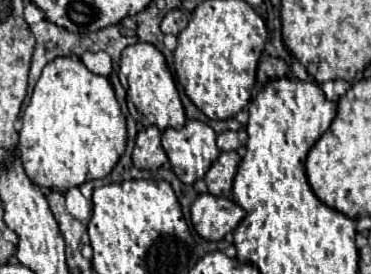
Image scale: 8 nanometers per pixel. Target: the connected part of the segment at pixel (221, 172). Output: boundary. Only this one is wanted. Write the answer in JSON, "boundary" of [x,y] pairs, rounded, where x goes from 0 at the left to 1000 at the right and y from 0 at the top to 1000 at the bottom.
{"boundary":[[[596,555],[596,569],[574,591],[574,613],[553,635],[553,664],[574,715],[623,723],[628,650],[644,613],[644,562],[639,555]]]}

